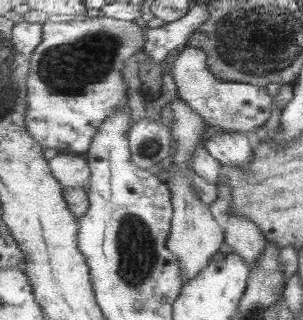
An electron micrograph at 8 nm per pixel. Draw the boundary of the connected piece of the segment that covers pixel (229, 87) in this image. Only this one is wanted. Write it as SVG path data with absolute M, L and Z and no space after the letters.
M185 46L174 64L172 78L178 86L179 97L205 118L211 130L246 133L260 129L272 118L273 98L268 90L244 82L222 81L217 78L209 67L209 56L205 50Z

